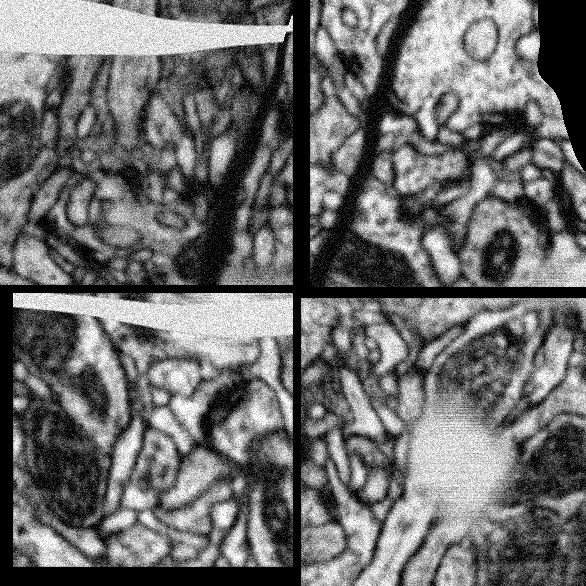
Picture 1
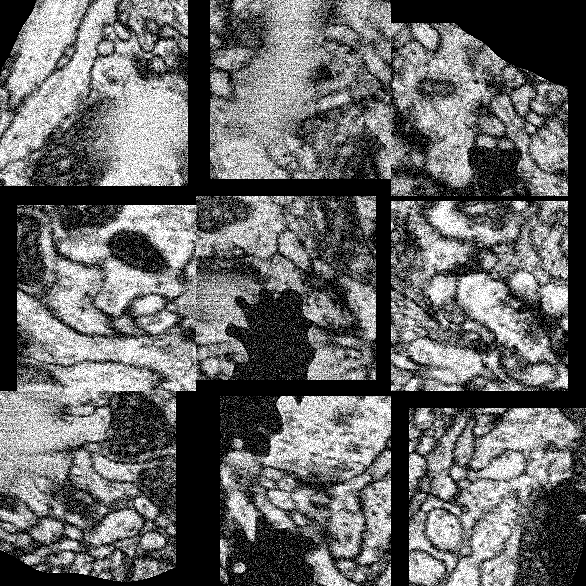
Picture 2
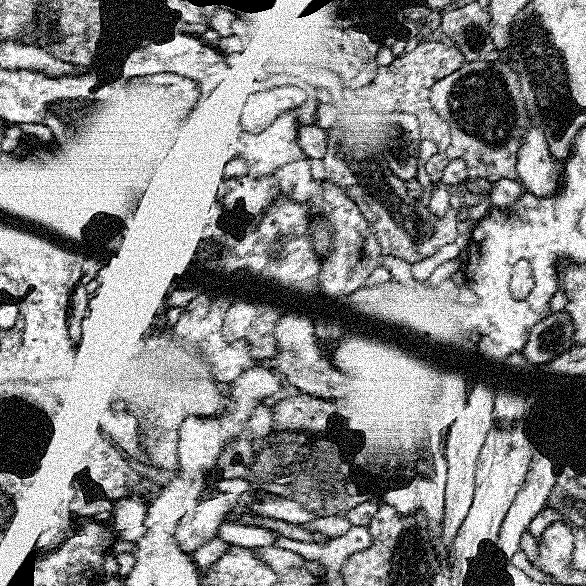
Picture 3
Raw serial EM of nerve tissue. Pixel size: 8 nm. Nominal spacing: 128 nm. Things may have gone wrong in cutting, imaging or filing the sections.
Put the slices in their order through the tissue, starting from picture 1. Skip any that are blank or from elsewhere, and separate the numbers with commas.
1, 2, 3

